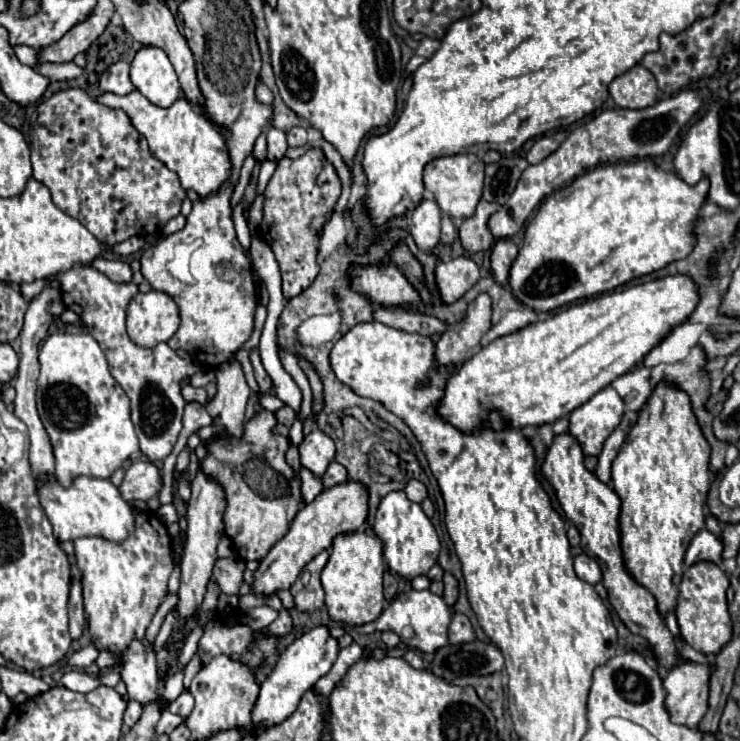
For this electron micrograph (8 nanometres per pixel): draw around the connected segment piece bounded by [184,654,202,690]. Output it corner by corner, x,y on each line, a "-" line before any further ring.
195,654
184,669
184,690
188,690
188,686
190,686
192,679
201,668
200,658
198,658
198,655

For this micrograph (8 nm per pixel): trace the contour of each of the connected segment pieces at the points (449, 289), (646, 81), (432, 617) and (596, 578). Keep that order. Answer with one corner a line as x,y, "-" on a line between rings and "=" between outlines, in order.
458,256
436,266
436,284
446,304
456,302
468,292
482,276
480,266
470,256
=
642,64
632,66
628,72
616,76
608,86
610,96
620,108
648,108
656,102
658,86
650,70
=
410,590
404,592
400,596
396,596
380,614
380,618
376,622
358,626
358,632
374,632
374,630
390,630
396,632
402,640
402,644
406,644
408,648
416,648
420,652
432,654
438,648
448,644
448,624
450,624
450,608
444,602
444,598
432,594
430,590
=
580,554
574,558
574,570
576,570
576,576
588,584
596,584
602,580
602,570
598,562
588,554

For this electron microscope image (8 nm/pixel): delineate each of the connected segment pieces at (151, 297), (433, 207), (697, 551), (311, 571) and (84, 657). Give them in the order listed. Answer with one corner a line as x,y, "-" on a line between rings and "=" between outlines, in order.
150,290
148,294
136,294
126,312
126,324
130,322
130,338
144,348
152,348
160,342
168,342
180,326
178,306
172,296
=
422,198
412,210
410,234
420,250
432,250
440,242
440,208
436,200
=
700,530
692,538
692,542
686,550
686,556
684,556
686,568
700,560
710,560
714,564
722,564
722,542
708,530
=
312,560
298,574
296,582
290,586
294,604
298,612
314,612
324,606
324,590
320,584
320,572
328,560
=
90,644
90,646
86,646
86,648
82,648
82,650
74,652
74,654
70,654
68,664
70,664
70,666
76,666
76,668
86,668
86,666
90,666
96,658
98,658
98,650

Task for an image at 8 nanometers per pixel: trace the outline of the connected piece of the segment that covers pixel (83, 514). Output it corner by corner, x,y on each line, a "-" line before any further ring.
80,476
80,480
74,480
70,488
64,488
52,478
38,486
38,496
60,542
76,540
82,536
98,536
120,544
134,530
134,512
110,480

